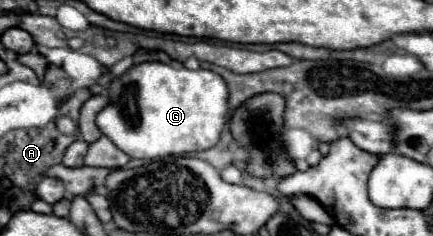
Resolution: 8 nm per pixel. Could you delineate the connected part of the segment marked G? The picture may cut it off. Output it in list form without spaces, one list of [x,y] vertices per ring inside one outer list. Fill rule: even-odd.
[[[158,61],[138,63],[124,75],[112,79],[110,87],[106,89],[106,97],[108,105],[98,113],[96,125],[120,151],[132,159],[164,159],[170,155],[210,149],[218,143],[228,113],[228,89],[224,79],[208,69],[190,71],[178,61],[170,64]]]

